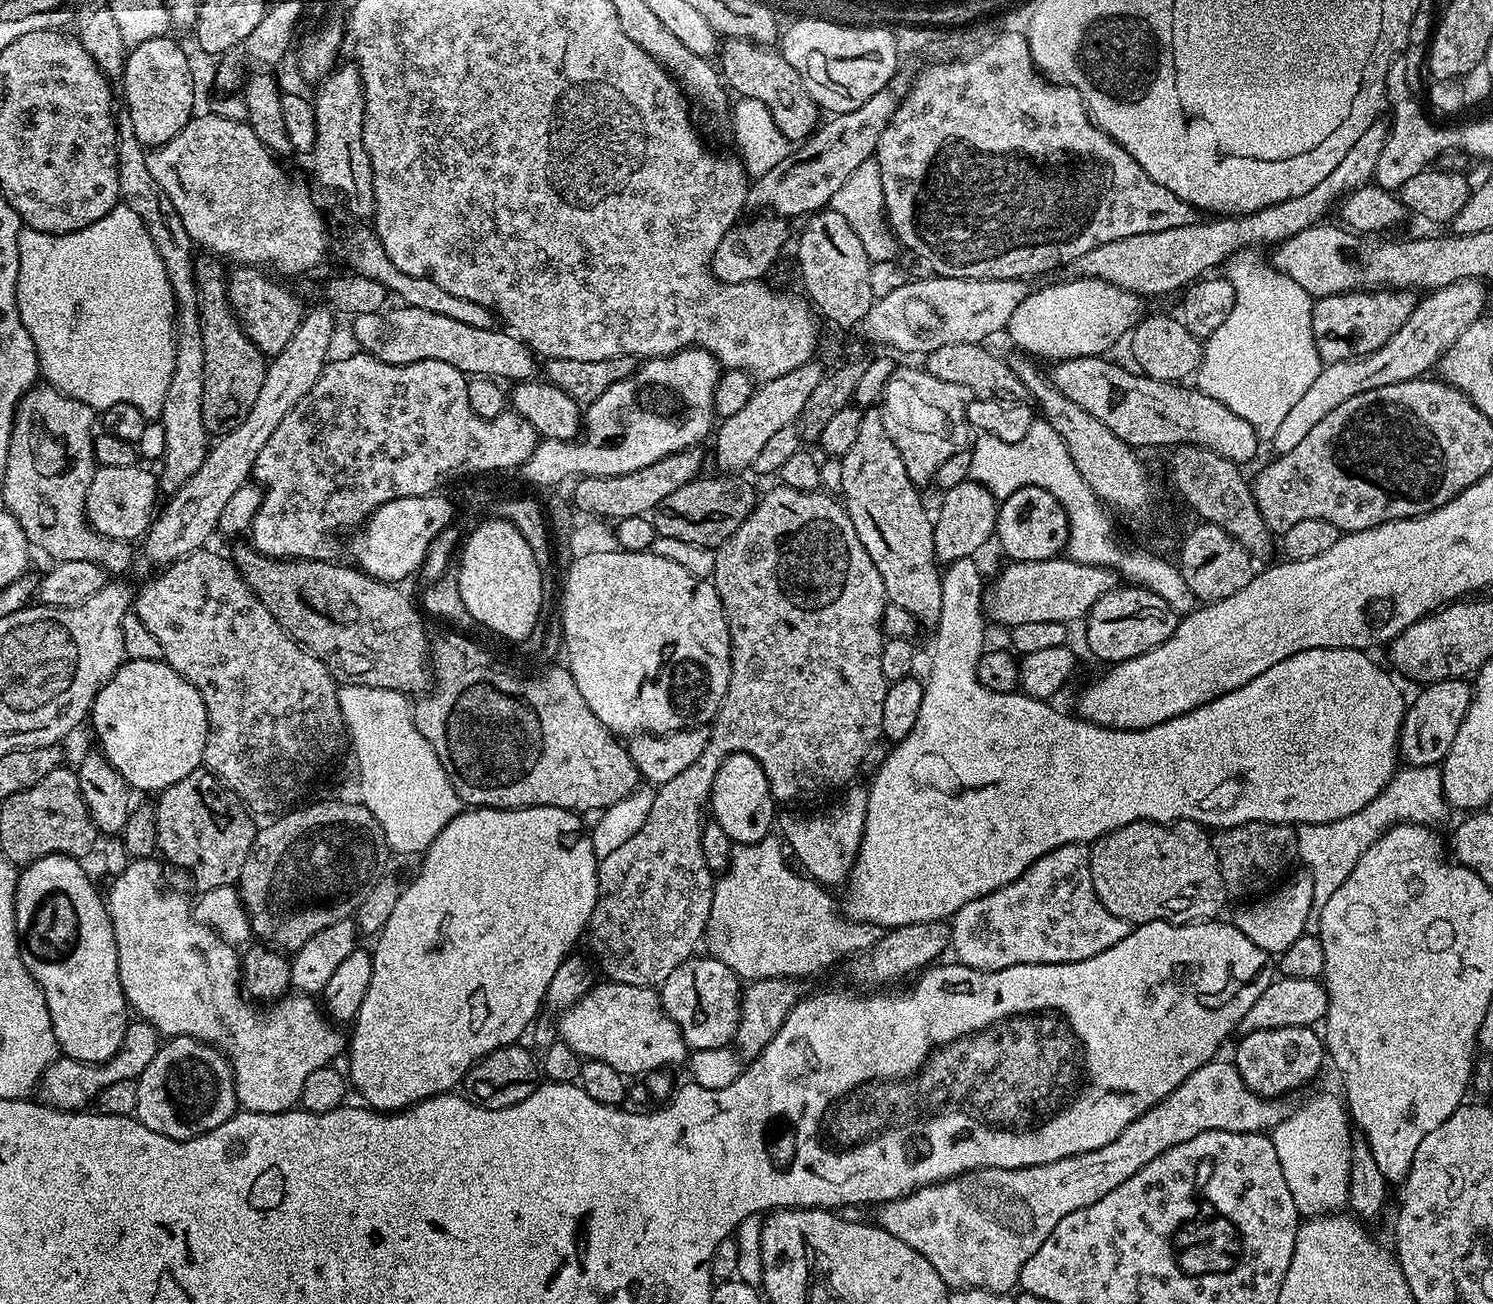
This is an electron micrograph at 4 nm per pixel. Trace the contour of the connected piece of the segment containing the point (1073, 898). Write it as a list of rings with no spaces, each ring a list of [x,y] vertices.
[[[1067,844],[1061,848],[1055,848],[1050,854],[1046,854],[1042,858],[1038,858],[1014,882],[1010,882],[982,898],[974,898],[974,902],[966,902],[966,906],[962,906],[952,915],[950,918],[951,924],[952,952],[956,955],[953,957],[959,963],[970,966],[979,972],[997,972],[998,970],[1006,970],[1010,966],[1022,966],[1023,964],[1069,964],[1070,962],[1082,962],[1086,958],[1094,958],[1094,954],[1102,954],[1102,950],[1110,950],[1110,946],[1114,946],[1122,938],[1129,936],[1133,930],[1133,925],[1127,924],[1126,921],[1114,914],[1110,914],[1110,910],[1106,910],[1106,906],[1102,906],[1102,902],[1094,890],[1094,882],[1090,878],[1090,848],[1087,844]]]

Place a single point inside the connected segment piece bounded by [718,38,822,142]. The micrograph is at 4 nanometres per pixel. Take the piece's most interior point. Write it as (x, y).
(760, 73)

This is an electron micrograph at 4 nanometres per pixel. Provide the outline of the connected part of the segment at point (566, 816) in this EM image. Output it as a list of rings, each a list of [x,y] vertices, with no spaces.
[[[534,806],[533,808],[474,808],[469,807],[467,810],[461,810],[448,825],[443,828],[438,834],[438,838],[434,838],[434,842],[428,848],[427,852],[423,853],[420,864],[420,873],[413,878],[407,885],[403,885],[400,897],[394,904],[394,910],[390,913],[390,918],[385,926],[378,933],[378,941],[376,948],[372,952],[372,973],[370,974],[370,990],[366,990],[366,998],[362,998],[362,1006],[358,1010],[356,1019],[351,1025],[352,1036],[350,1032],[350,1043],[346,1048],[346,1057],[348,1056],[348,1068],[346,1067],[347,1075],[350,1077],[350,1084],[353,1089],[360,1091],[360,1096],[367,1107],[378,1112],[402,1112],[406,1108],[411,1108],[412,1105],[417,1104],[419,1100],[425,1100],[431,1096],[443,1096],[451,1093],[455,1086],[463,1085],[464,1075],[475,1066],[475,1064],[484,1056],[489,1056],[494,1050],[499,1048],[507,1048],[509,1044],[515,1044],[521,1038],[520,1035],[524,1031],[526,1033],[533,1027],[534,1021],[541,1015],[541,1006],[545,1003],[545,996],[550,980],[554,976],[554,972],[558,970],[558,966],[567,959],[572,948],[585,935],[588,920],[592,916],[594,910],[594,902],[598,894],[598,874],[596,873],[598,867],[598,857],[594,854],[594,846],[592,845],[591,835],[586,831],[586,824],[577,813],[566,810],[565,808],[555,808],[554,806]]]

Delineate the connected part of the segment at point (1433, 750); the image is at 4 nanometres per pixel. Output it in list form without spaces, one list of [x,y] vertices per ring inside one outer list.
[[[1462,678],[1440,680],[1425,685],[1422,691],[1405,709],[1403,726],[1400,728],[1398,752],[1407,765],[1420,766],[1438,764],[1453,745],[1454,737],[1462,718],[1468,713],[1473,689]]]

